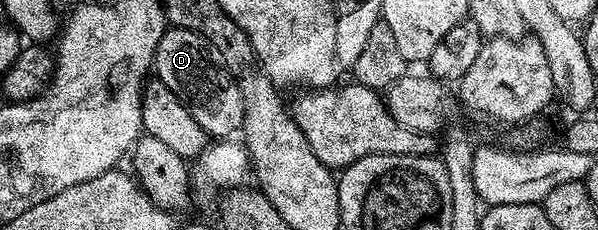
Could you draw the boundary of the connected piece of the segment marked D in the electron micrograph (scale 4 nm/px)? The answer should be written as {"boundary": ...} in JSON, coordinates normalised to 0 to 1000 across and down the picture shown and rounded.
{"boundary":[[[281,117],[269,183],[263,183],[256,313],[268,357],[289,391],[289,409],[296,409],[316,496],[323,496],[329,548],[336,548],[348,596],[386,600],[405,561],[405,426],[398,374],[355,257],[346,191],[329,143],[318,139],[316,126]]]}

